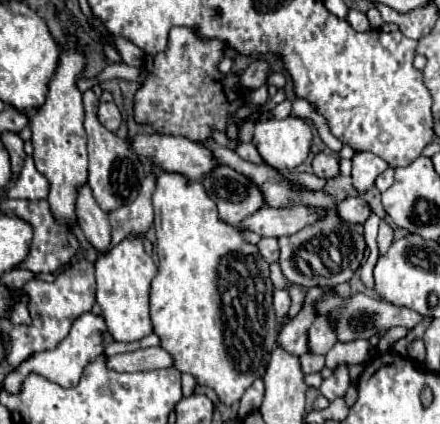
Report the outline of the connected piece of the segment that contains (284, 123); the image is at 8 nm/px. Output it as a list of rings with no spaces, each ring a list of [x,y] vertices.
[[[272,117],[256,123],[252,143],[270,167],[286,173],[306,161],[312,143],[312,129],[300,117]]]

